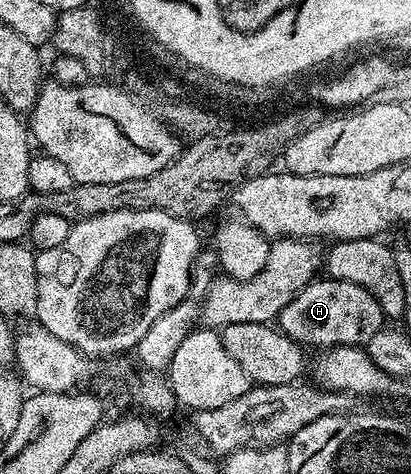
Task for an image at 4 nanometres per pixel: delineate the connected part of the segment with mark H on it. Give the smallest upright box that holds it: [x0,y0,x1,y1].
[277,277,386,351]

